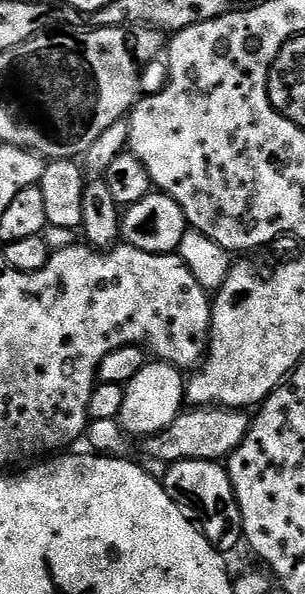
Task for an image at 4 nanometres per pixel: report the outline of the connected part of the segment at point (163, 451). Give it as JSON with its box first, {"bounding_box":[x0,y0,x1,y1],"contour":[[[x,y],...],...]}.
{"bounding_box":[143,407,250,462],"contour":[[[192,407],[152,437],[143,438],[144,457],[153,461],[214,461],[223,462],[246,439],[250,417],[239,409]]]}

